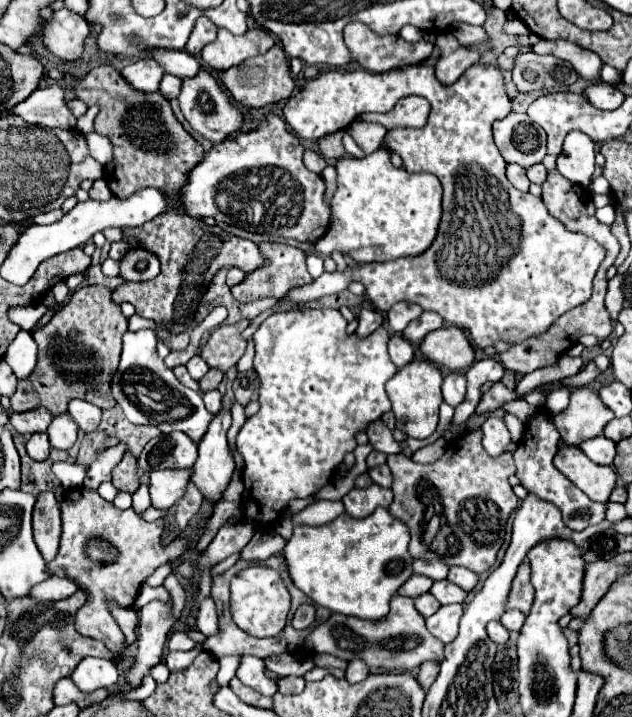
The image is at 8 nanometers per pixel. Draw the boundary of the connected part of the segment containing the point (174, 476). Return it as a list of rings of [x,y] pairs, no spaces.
[[[190,468],[182,470],[154,470],[150,474],[150,496],[154,508],[174,506],[186,492],[190,482]]]

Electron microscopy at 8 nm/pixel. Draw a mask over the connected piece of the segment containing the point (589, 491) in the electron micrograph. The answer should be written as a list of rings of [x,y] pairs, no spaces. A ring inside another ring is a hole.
[[[562,446],[554,466],[594,502],[606,502],[616,486],[616,472],[610,466],[590,462],[578,446]]]

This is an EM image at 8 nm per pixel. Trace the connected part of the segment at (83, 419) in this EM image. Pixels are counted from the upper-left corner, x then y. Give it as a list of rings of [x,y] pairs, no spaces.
[[[70,400],[68,414],[74,418],[74,422],[84,432],[92,432],[100,424],[102,410],[98,410],[94,404],[88,404],[88,402],[82,402],[82,400]]]

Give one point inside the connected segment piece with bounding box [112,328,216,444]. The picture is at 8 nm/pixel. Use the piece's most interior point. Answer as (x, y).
(143, 385)

